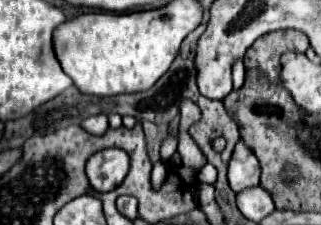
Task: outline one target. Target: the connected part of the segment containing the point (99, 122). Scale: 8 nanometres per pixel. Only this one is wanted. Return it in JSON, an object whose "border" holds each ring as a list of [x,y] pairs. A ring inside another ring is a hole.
{"border":[[[95,115],[95,117],[89,117],[81,123],[81,127],[85,127],[85,131],[93,133],[93,135],[103,135],[107,129],[109,129],[109,123],[107,123],[107,115]]]}

